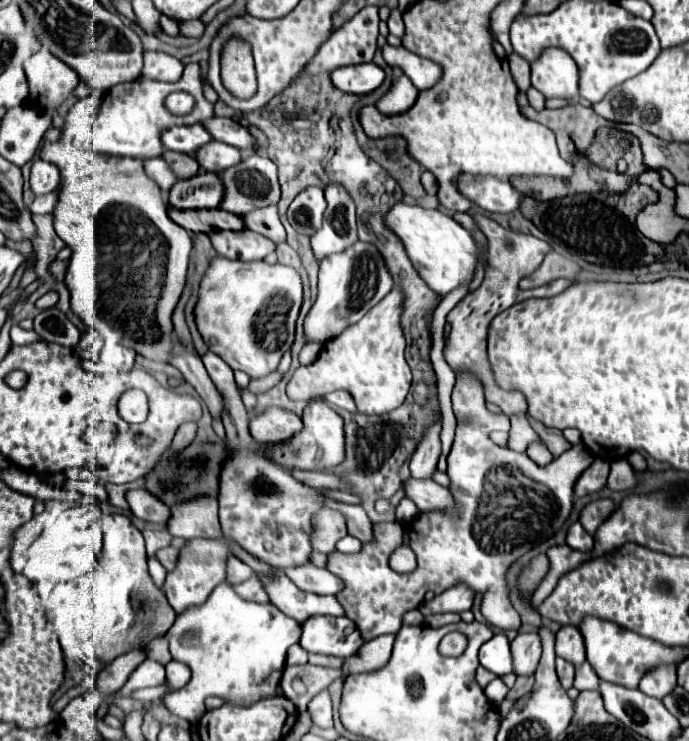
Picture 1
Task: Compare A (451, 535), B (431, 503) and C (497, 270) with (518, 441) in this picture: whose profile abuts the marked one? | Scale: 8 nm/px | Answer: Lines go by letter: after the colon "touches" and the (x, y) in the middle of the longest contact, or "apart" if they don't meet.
A: touches (514, 450)
B: apart
C: touches (518, 413)

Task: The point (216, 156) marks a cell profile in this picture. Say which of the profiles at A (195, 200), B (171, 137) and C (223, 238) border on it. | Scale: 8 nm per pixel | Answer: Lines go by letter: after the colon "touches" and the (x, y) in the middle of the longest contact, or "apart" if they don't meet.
A: touches (208, 171)
B: touches (201, 146)
C: apart

